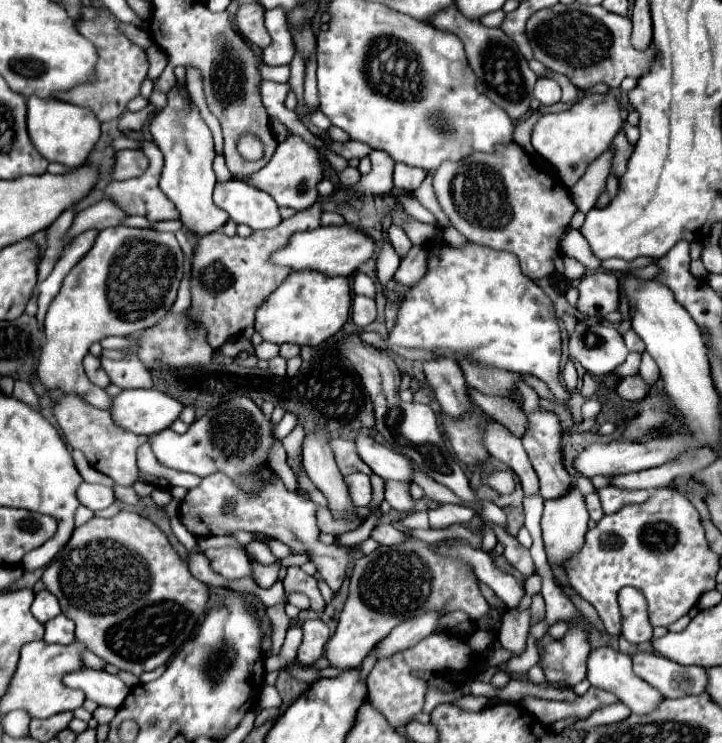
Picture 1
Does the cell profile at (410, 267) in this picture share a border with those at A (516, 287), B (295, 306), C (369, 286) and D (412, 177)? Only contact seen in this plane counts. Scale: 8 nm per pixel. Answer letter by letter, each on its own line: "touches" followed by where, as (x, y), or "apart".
A: touches (425, 268)
B: apart
C: apart
D: apart

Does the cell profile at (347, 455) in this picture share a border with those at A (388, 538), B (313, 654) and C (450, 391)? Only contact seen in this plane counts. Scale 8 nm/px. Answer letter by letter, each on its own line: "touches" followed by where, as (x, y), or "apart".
A: apart
B: apart
C: apart

